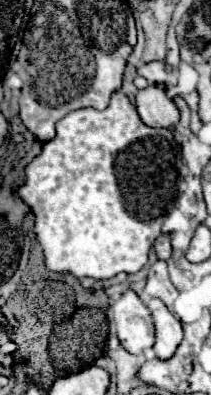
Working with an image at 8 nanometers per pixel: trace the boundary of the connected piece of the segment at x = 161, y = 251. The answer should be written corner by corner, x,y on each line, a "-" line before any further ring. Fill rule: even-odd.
159,235
157,241
155,241
155,251
157,251
157,257
167,261
171,257
171,243
169,243
169,235

